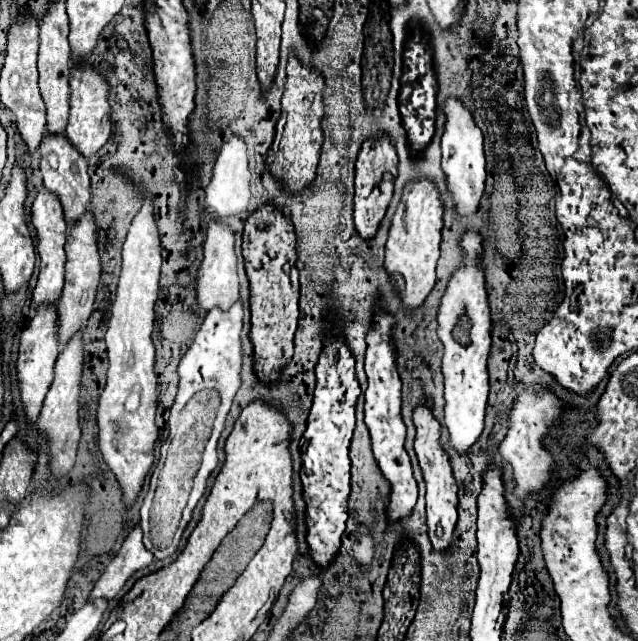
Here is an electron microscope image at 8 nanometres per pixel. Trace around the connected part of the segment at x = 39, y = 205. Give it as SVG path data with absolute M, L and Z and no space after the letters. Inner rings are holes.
M41 189L33 201L33 215L31 215L31 223L37 231L37 253L41 257L41 273L39 273L39 281L37 287L33 291L33 307L37 305L47 305L55 303L55 299L61 297L61 289L63 289L63 281L65 281L65 251L63 245L67 241L67 223L63 217L63 209L61 209L61 201L57 195L53 195L49 189Z

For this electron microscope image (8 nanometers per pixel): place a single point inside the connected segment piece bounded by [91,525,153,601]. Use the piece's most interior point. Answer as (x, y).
(133, 557)

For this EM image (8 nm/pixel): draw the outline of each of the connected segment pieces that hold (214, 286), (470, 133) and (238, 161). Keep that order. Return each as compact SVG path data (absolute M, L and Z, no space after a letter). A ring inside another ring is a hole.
M211 219L209 227L207 227L205 259L203 259L199 273L197 273L197 299L199 299L199 305L207 311L213 307L229 309L231 303L237 299L239 277L237 277L237 257L235 257L233 245L235 245L233 229L229 225L225 225L223 221Z
M447 97L441 105L447 117L445 131L441 137L441 151L443 151L443 171L449 181L449 191L455 201L455 211L461 217L469 217L477 211L479 199L485 189L485 153L483 153L483 133L473 121L471 109L463 105L459 97Z
M231 135L225 141L225 145L217 157L217 163L213 167L213 179L211 179L211 183L207 187L207 195L205 195L205 203L215 209L217 219L225 219L227 215L241 213L247 209L247 203L251 197L249 179L251 179L251 173L249 173L249 157L247 157L245 141L243 141L243 137Z

